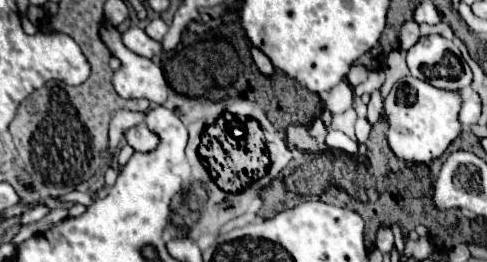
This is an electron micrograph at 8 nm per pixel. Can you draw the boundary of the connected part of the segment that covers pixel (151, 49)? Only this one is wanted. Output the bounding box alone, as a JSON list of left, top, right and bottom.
[123,26,163,58]

